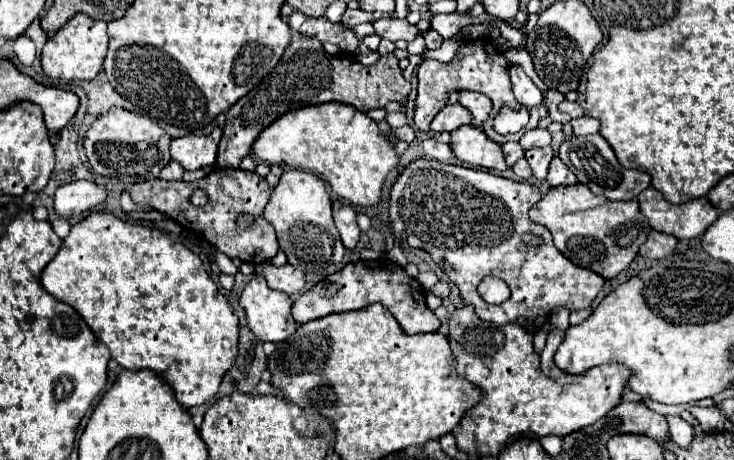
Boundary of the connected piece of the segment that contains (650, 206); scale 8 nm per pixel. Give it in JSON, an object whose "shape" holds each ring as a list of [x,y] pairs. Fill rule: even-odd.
{"shape":[[[652,186],[638,194],[638,204],[642,216],[654,230],[670,234],[678,240],[702,236],[718,218],[718,210],[706,198],[674,206]]]}

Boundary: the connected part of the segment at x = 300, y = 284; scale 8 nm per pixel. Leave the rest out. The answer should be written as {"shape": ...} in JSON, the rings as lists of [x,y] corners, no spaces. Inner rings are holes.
{"shape":[[[270,262],[256,264],[256,274],[262,274],[272,290],[280,290],[286,294],[298,294],[304,288],[304,272],[286,264],[286,266],[272,266]]]}

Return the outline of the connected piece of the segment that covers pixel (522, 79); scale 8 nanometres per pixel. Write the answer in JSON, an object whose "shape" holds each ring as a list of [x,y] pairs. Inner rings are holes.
{"shape":[[[512,66],[510,68],[510,78],[512,78],[512,86],[514,86],[514,96],[520,102],[520,106],[524,108],[534,108],[534,106],[542,106],[544,104],[544,94],[534,86],[534,82],[524,74],[522,66]]]}

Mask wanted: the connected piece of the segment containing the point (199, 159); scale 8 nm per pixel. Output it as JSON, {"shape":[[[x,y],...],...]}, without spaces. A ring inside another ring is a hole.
{"shape":[[[216,128],[210,136],[184,136],[172,140],[170,154],[172,160],[178,162],[184,170],[198,170],[216,162],[218,142],[220,142],[220,128]]]}

